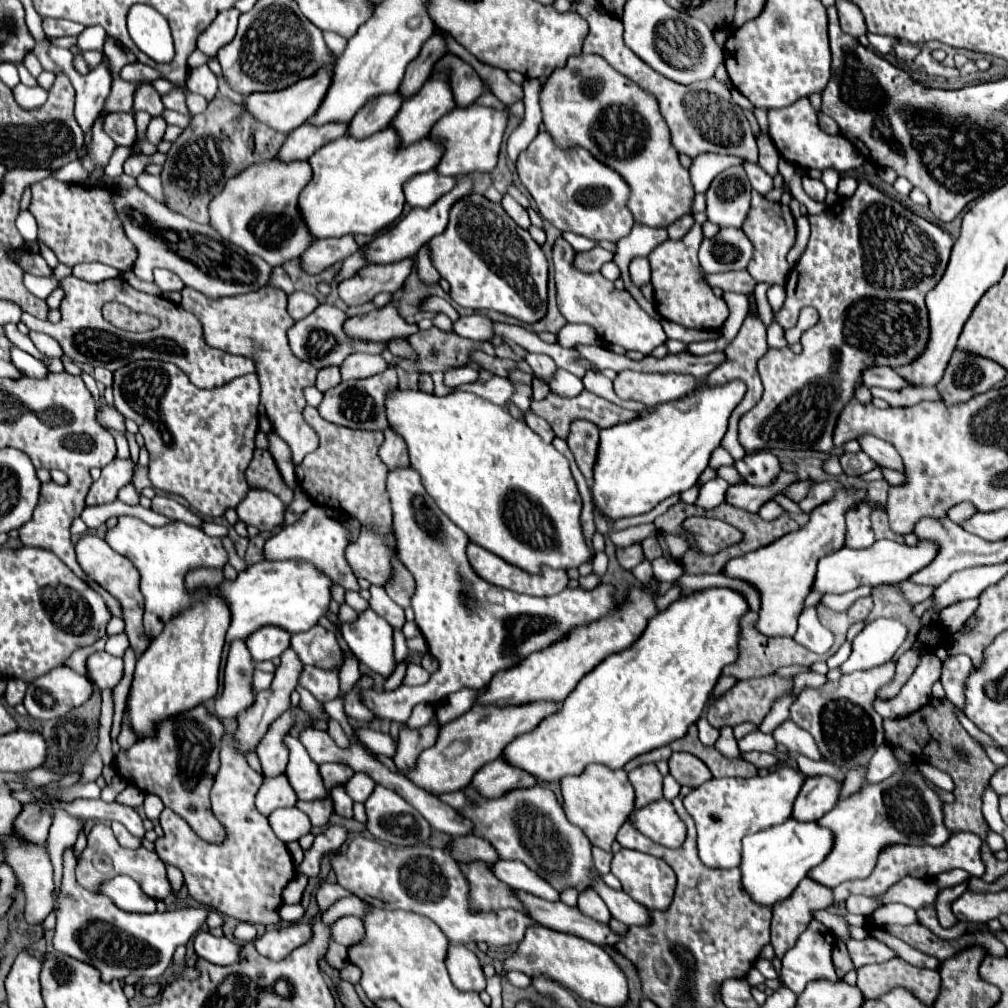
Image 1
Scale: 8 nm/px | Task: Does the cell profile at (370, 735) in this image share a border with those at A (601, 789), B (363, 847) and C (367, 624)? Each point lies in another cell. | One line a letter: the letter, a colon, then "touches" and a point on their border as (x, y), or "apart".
A: apart
B: apart
C: apart

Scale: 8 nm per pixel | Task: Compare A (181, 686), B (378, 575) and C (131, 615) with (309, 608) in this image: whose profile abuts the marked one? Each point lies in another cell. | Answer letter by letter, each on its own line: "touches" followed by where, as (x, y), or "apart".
A: touches (227, 608)
B: apart
C: apart

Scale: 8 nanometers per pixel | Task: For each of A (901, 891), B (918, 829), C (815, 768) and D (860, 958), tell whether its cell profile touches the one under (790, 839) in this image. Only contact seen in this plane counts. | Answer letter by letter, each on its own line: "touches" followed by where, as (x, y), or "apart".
A: apart
B: touches (829, 851)
C: apart
D: apart

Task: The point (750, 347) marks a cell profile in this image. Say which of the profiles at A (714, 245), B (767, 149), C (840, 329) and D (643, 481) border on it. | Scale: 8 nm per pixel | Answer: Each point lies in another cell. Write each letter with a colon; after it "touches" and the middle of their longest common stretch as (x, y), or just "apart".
A: apart
B: apart
C: touches (754, 406)
D: touches (737, 403)

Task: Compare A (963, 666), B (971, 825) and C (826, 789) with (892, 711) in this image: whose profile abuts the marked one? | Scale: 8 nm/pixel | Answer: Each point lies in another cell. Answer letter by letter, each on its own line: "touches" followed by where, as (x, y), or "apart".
A: touches (941, 670)
B: touches (909, 713)
C: apart

